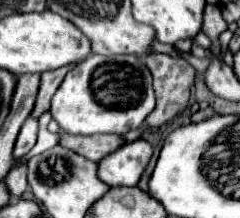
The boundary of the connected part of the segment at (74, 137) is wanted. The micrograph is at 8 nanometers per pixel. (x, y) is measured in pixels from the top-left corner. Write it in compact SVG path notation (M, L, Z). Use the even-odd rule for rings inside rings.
M59 130L59 144L87 156L87 160L101 160L109 152L117 150L123 140L115 134L95 134L95 136L81 136L81 134L67 134Z

